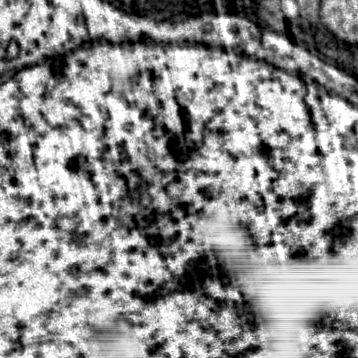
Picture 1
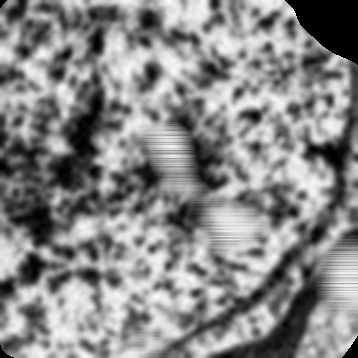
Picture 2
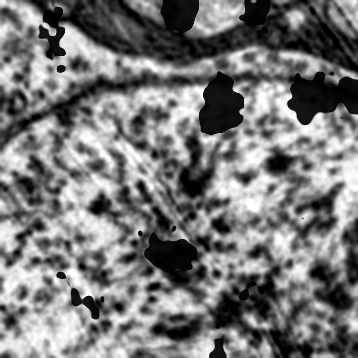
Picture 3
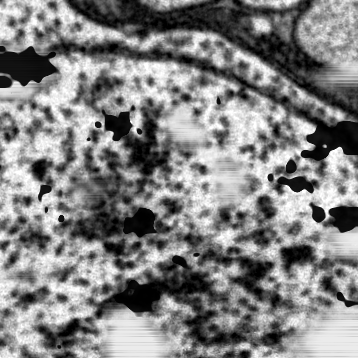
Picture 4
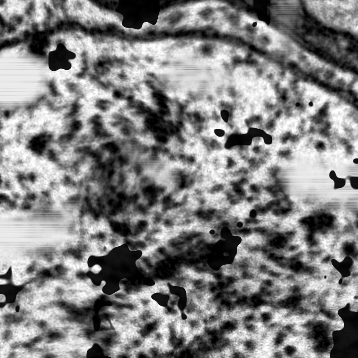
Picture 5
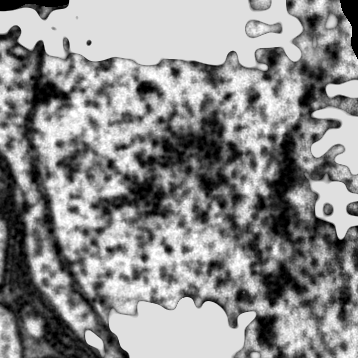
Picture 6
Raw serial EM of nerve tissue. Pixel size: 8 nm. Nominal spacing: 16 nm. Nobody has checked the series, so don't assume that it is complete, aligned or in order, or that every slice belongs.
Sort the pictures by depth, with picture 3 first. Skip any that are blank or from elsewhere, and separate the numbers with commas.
3, 1, 5, 4, 6, 2

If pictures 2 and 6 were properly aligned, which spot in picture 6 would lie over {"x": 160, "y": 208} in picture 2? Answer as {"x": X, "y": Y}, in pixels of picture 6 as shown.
{"x": 183, "y": 207}

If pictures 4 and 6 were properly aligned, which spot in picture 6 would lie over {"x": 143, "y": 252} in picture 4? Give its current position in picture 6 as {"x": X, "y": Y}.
{"x": 242, "y": 179}

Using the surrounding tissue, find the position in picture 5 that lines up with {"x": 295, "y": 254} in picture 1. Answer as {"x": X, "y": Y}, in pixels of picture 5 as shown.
{"x": 273, "y": 241}

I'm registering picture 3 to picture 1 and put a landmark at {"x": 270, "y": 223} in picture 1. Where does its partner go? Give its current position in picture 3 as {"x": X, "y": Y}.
{"x": 288, "y": 238}

